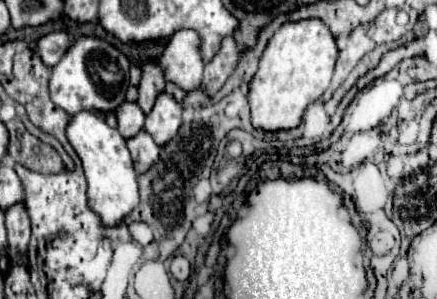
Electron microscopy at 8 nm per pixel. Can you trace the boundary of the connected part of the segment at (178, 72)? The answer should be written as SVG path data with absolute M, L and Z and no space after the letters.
M181 29L171 35L159 63L165 71L165 79L179 85L183 91L191 91L201 85L203 57L201 35L193 29Z

